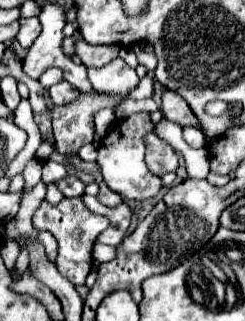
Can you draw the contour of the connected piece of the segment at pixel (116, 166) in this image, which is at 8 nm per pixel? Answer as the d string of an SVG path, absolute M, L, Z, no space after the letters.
M136 112L124 120L116 122L114 128L102 138L102 142L98 146L98 160L96 162L100 166L104 182L114 192L118 192L122 198L142 202L142 200L154 198L162 188L160 178L154 176L146 168L146 162L144 162L144 150L146 150L144 138L150 132L154 132L154 122L150 120L150 114L148 112Z

